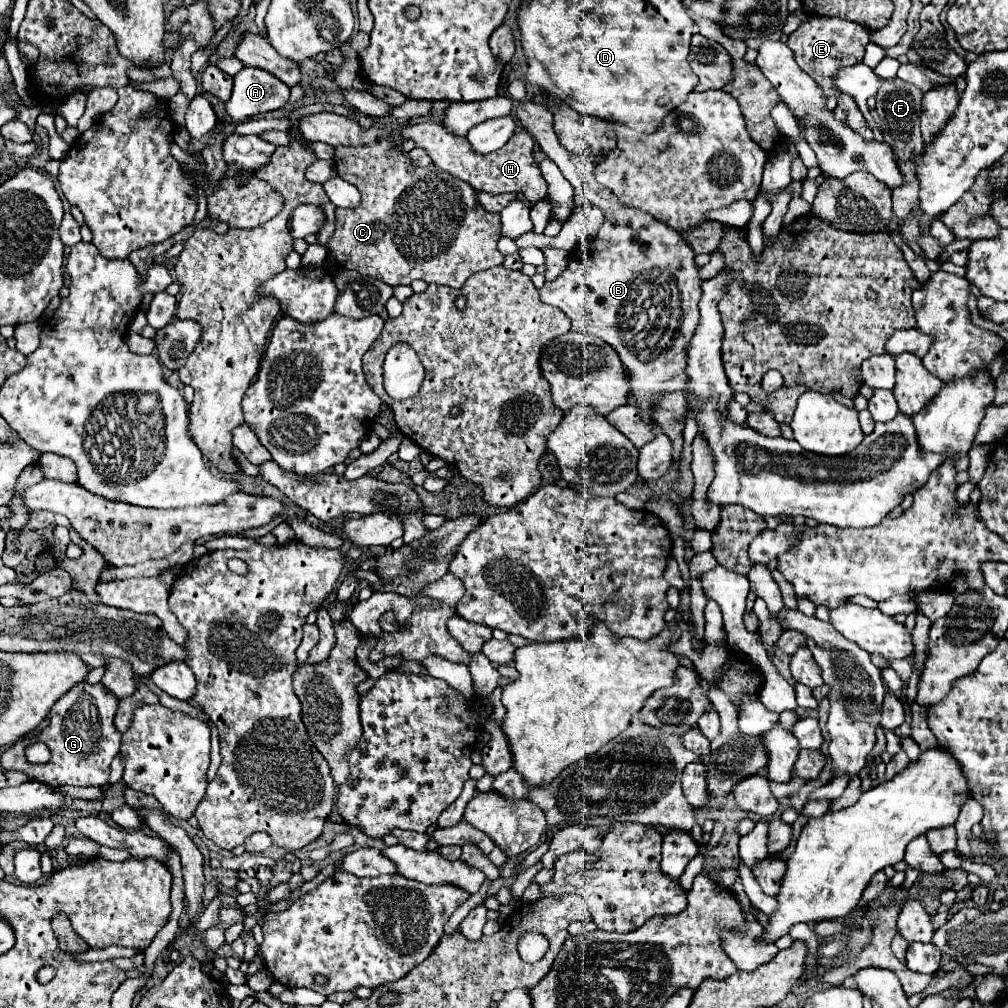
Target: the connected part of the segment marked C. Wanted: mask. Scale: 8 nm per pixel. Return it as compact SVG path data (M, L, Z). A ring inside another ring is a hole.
M381 139L365 147L335 147L337 175L353 183L363 197L357 209L337 209L335 233L327 243L327 249L333 251L335 259L343 267L385 281L391 287L411 285L411 281L423 279L425 283L461 289L473 273L501 265L505 259L497 249L497 241L501 237L501 215L481 209L475 201L477 191L465 181L455 179L435 165L417 167L405 153L391 155L391 147L395 147L395 143L389 139Z

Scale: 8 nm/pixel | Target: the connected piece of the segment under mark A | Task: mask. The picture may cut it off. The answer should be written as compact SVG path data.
M243 67L233 77L233 81L235 85L231 99L225 103L225 113L235 123L241 123L259 113L281 109L291 95L291 89L285 87L283 81L263 69Z

